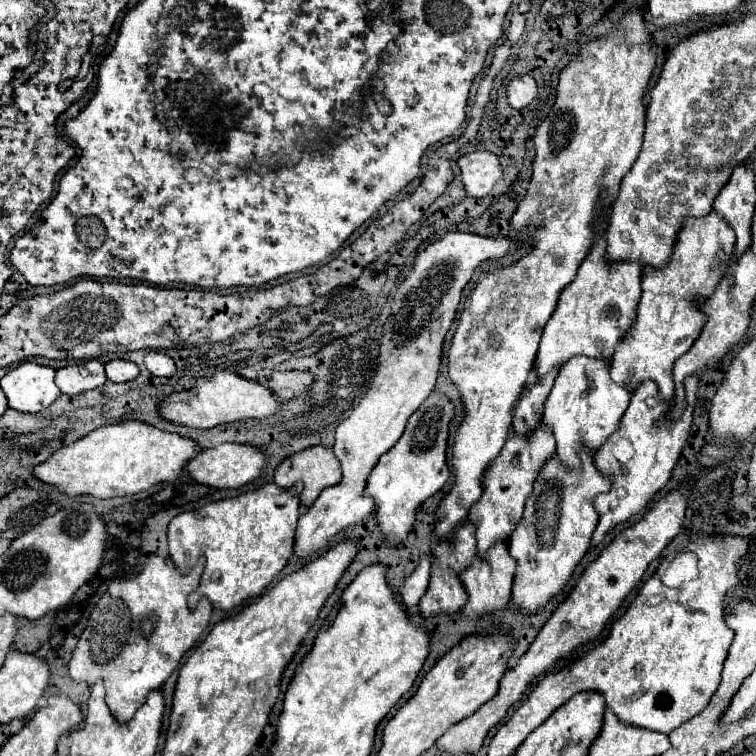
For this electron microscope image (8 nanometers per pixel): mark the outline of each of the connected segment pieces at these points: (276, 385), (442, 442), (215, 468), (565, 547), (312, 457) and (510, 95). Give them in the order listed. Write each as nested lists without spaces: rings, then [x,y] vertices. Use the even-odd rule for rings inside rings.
[[[273,372],[267,380],[267,386],[275,394],[277,400],[285,402],[291,398],[297,398],[309,388],[313,382],[313,376],[309,372]]]
[[[433,390],[423,406],[419,406],[419,410],[411,414],[403,436],[387,454],[379,458],[375,470],[367,480],[365,496],[371,496],[375,500],[375,516],[389,544],[397,544],[397,540],[403,540],[409,534],[415,524],[417,506],[439,492],[449,480],[451,472],[447,466],[447,438],[453,414],[453,402],[449,402],[443,392]]]
[[[219,444],[213,448],[205,448],[195,458],[191,458],[191,462],[187,462],[185,472],[197,484],[205,484],[205,486],[213,486],[213,488],[241,488],[241,486],[257,480],[263,474],[265,466],[267,466],[267,456],[261,450],[255,450],[253,446]]]
[[[555,454],[547,460],[547,466],[539,470],[523,518],[519,520],[519,526],[515,526],[515,534],[509,538],[509,552],[517,560],[511,596],[515,608],[525,614],[535,614],[565,588],[575,566],[591,546],[599,520],[593,500],[599,492],[605,494],[609,490],[611,478],[599,472],[591,454],[583,454],[583,466],[579,466],[579,470],[563,470],[563,462],[559,462]]]
[[[311,446],[309,450],[295,452],[291,458],[285,458],[275,468],[275,484],[289,488],[297,482],[305,484],[301,492],[301,502],[311,506],[323,488],[335,486],[341,480],[339,460],[331,448]]]
[[[515,76],[507,86],[507,102],[511,108],[521,110],[537,96],[537,84],[531,76]]]

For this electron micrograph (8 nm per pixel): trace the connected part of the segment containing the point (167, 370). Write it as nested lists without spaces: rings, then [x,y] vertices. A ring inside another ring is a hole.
[[[147,352],[145,366],[153,376],[173,376],[177,372],[173,358],[163,352]]]

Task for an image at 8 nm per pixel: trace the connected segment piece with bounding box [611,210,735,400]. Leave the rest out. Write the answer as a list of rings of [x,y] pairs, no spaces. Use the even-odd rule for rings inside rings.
[[[713,210],[703,218],[685,218],[683,230],[677,234],[669,266],[647,266],[643,270],[643,294],[635,310],[635,326],[631,326],[631,334],[619,342],[619,350],[615,350],[615,358],[611,360],[611,378],[615,382],[629,382],[629,390],[633,392],[639,382],[651,378],[657,382],[661,396],[665,400],[673,400],[673,364],[701,334],[705,320],[699,304],[715,290],[727,260],[733,258],[733,248],[735,232],[719,212]]]

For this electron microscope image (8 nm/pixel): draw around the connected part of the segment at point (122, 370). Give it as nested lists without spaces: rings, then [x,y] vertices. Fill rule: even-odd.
[[[111,360],[105,364],[105,372],[111,382],[129,382],[137,378],[139,368],[129,360]]]

